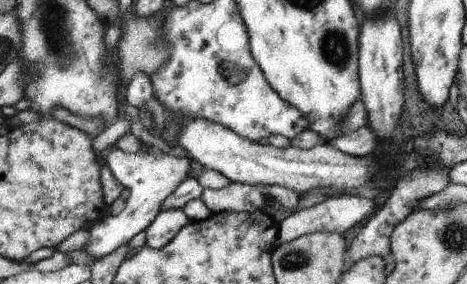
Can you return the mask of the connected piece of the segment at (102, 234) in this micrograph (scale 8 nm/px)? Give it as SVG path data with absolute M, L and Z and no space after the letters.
M155 146L150 147L145 153L126 153L115 149L109 153L106 163L115 179L129 189L130 193L126 207L119 215L108 215L89 228L89 239L83 251L93 259L109 255L113 250L129 242L134 235L146 230L161 211L161 203L181 185L181 181L189 178L189 171L193 169L188 157L178 157L173 151L164 153Z

